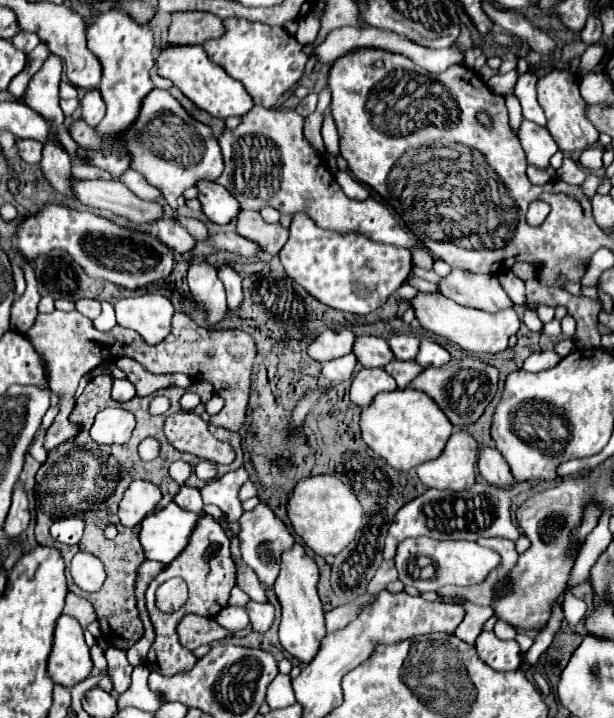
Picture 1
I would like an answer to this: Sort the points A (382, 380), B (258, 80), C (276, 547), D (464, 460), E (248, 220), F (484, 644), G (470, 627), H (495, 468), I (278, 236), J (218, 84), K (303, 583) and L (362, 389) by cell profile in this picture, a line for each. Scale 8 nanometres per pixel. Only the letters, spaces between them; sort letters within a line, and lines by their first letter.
A L
B
C
D
E I
F
G
H
J
K

